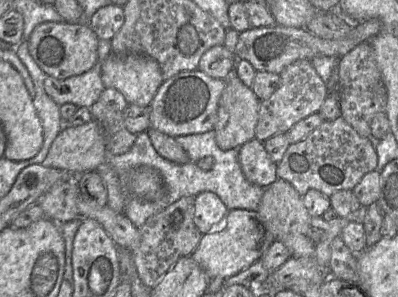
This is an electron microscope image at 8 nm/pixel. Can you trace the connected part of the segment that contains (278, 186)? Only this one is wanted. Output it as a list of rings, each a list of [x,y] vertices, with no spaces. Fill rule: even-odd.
[[[278,178],[274,183],[264,189],[256,212],[275,241],[282,242],[288,248],[291,257],[310,257],[314,258],[321,266],[328,266],[332,241],[341,235],[343,228],[349,222],[357,221],[363,224],[366,208],[361,206],[359,212],[344,218],[338,217],[334,221],[327,222],[322,216],[311,216],[303,203],[303,197],[289,182]]]

